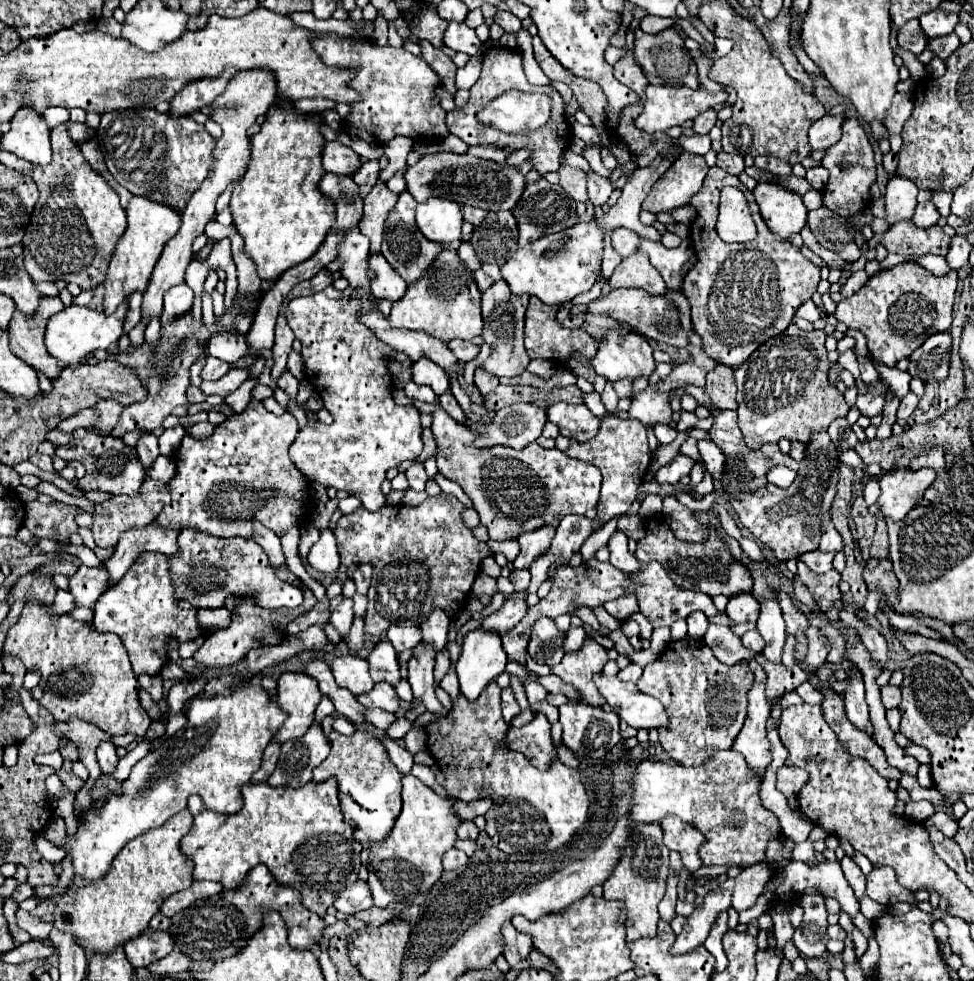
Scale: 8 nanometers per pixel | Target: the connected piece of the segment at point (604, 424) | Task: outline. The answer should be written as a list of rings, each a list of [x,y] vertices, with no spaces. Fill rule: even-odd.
[[[607,415],[601,419],[601,431],[591,441],[579,443],[579,441],[571,441],[571,437],[559,435],[555,439],[555,443],[557,443],[557,449],[563,451],[567,457],[587,461],[587,463],[599,467],[603,473],[601,497],[597,503],[597,517],[593,519],[593,527],[603,525],[629,511],[631,503],[637,497],[637,487],[641,485],[641,481],[647,473],[649,461],[651,461],[651,451],[647,445],[647,431],[641,421],[635,421],[635,419],[623,421],[619,417]]]

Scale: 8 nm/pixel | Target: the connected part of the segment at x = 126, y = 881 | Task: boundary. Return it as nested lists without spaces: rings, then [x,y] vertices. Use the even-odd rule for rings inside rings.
[[[189,811],[177,813],[159,829],[147,831],[127,843],[105,877],[87,881],[87,885],[83,885],[79,877],[73,877],[61,893],[43,899],[31,913],[65,933],[73,933],[85,951],[109,953],[143,933],[161,903],[193,883],[193,861],[179,849],[179,841],[191,831],[191,825],[193,815]]]

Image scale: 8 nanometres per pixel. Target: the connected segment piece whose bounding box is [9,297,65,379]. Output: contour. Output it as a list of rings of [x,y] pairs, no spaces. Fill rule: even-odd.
[[[43,297],[43,301],[39,301],[39,309],[35,311],[35,317],[27,317],[27,315],[15,311],[15,315],[9,323],[11,351],[19,359],[23,359],[27,365],[31,365],[35,371],[45,373],[49,379],[57,379],[61,367],[47,353],[43,335],[45,335],[47,319],[55,311],[61,311],[63,307],[65,305],[59,297]]]

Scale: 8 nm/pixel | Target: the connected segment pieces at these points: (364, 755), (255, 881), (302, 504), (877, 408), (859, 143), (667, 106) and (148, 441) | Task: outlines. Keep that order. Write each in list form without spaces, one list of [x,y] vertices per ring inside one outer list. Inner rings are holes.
[[[357,729],[351,737],[333,731],[329,741],[331,753],[319,767],[313,769],[313,781],[335,777],[339,781],[339,801],[345,815],[343,819],[355,827],[355,839],[363,847],[381,843],[391,833],[395,819],[401,813],[401,773],[387,757],[383,743],[367,729]]]
[[[265,865],[253,867],[235,891],[221,891],[215,897],[201,899],[193,907],[175,913],[171,917],[169,933],[171,937],[175,937],[175,947],[187,957],[191,957],[193,961],[201,961],[201,959],[219,961],[235,955],[239,949],[245,947],[247,939],[261,925],[263,907],[275,909],[283,917],[283,921],[287,923],[291,947],[309,949],[313,943],[321,939],[325,921],[319,915],[311,913],[307,907],[303,907],[299,891],[275,881],[275,877],[269,873]],[[173,923],[175,923],[175,929],[173,929]]]
[[[253,399],[243,413],[231,415],[221,425],[217,425],[211,437],[207,439],[183,437],[181,447],[175,451],[177,473],[169,483],[171,503],[163,507],[155,523],[161,527],[171,527],[171,525],[179,525],[181,529],[195,527],[213,537],[239,535],[245,539],[251,539],[253,519],[273,529],[277,535],[281,535],[291,527],[297,527],[299,521],[307,517],[307,513],[313,509],[309,483],[287,455],[287,449],[295,441],[297,433],[299,433],[297,421],[291,413],[277,417],[269,413],[261,401]]]
[[[881,377],[877,383],[867,385],[865,393],[857,395],[857,409],[861,411],[861,415],[867,415],[867,417],[879,415],[883,411],[883,405],[885,405],[887,389],[889,389],[889,385],[885,381],[881,381]]]
[[[845,119],[843,137],[839,143],[835,143],[833,147],[827,149],[823,167],[829,171],[829,183],[823,189],[823,203],[827,209],[833,209],[835,213],[851,219],[855,213],[869,207],[869,201],[871,201],[869,189],[875,183],[877,171],[875,171],[873,147],[869,143],[865,129],[861,127],[861,123],[857,119]]]
[[[647,85],[645,89],[645,105],[643,105],[643,113],[635,119],[635,125],[643,131],[655,133],[655,131],[667,131],[675,125],[681,125],[689,119],[695,119],[699,113],[707,111],[707,109],[715,109],[721,103],[727,101],[727,93],[725,91],[717,91],[717,93],[709,93],[705,89],[687,89],[687,87],[667,87],[667,85]]]
[[[143,433],[135,445],[137,457],[143,463],[145,469],[149,469],[153,465],[153,461],[159,455],[159,445],[157,445],[157,437],[151,437],[151,433]]]

